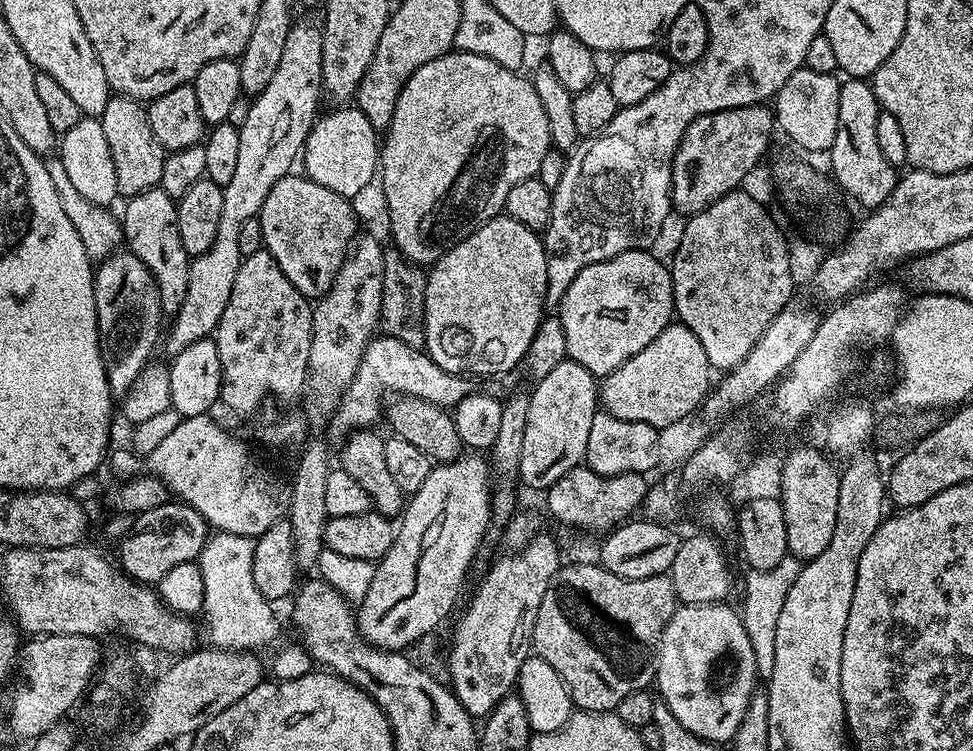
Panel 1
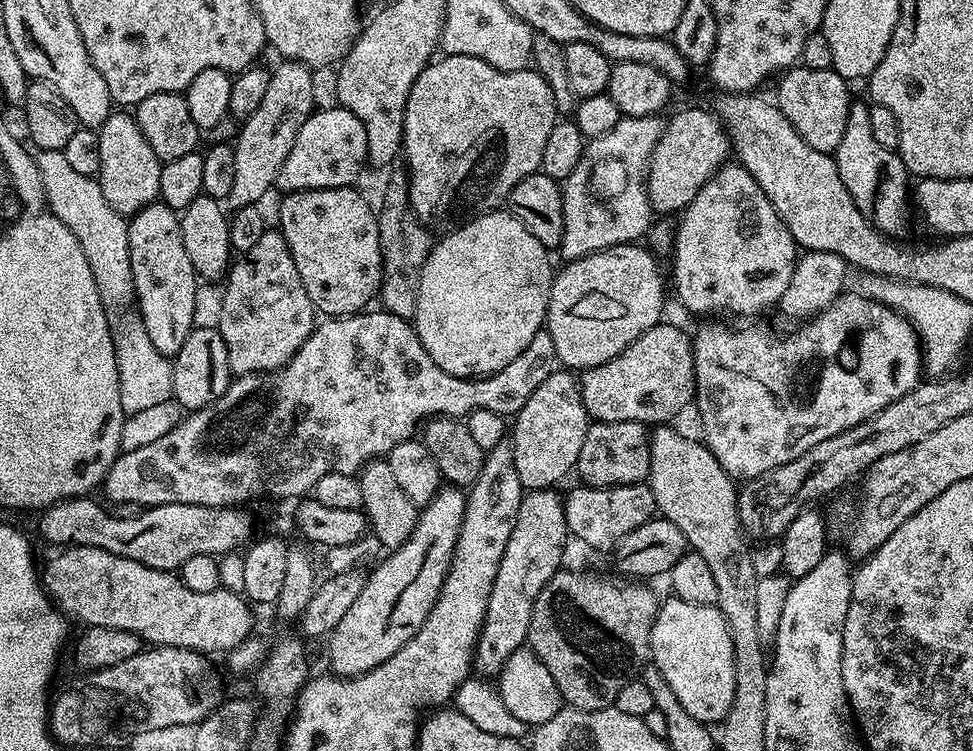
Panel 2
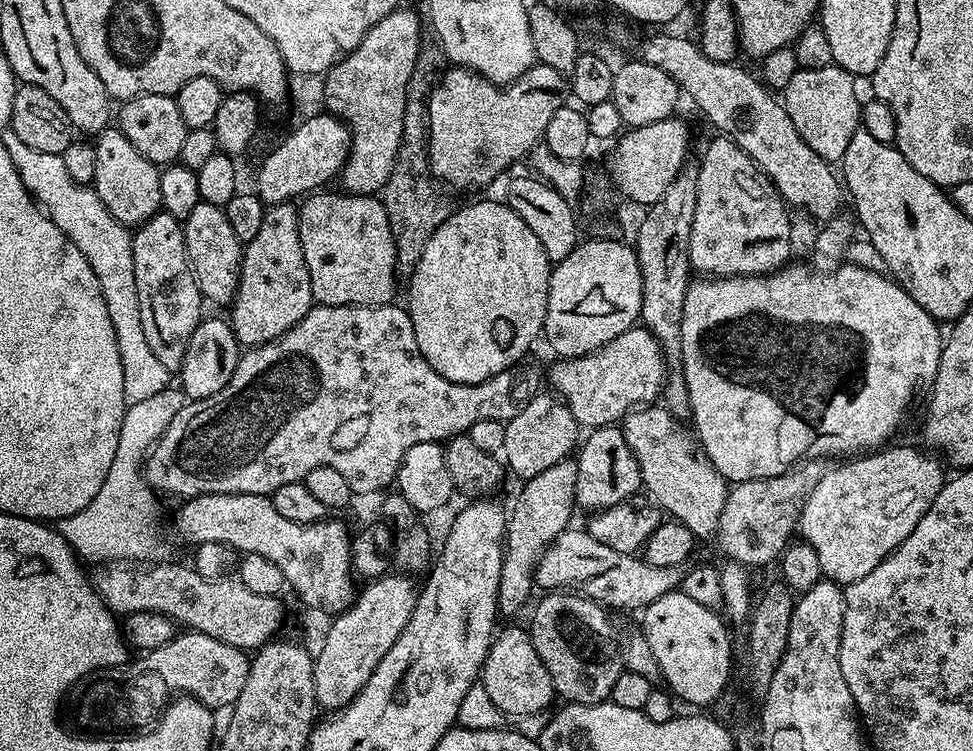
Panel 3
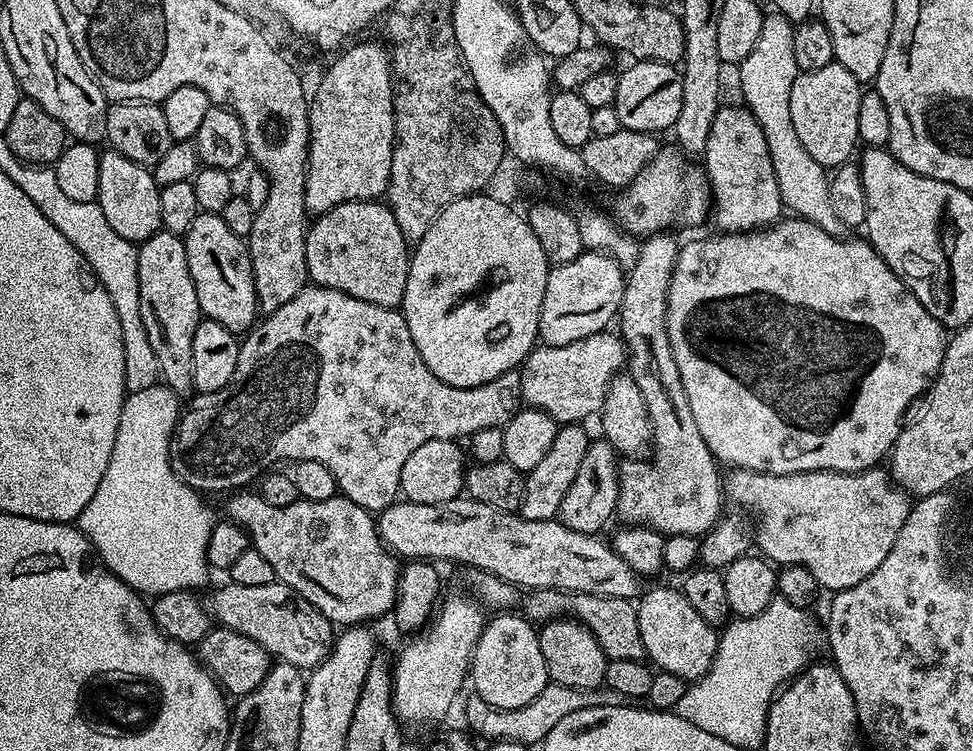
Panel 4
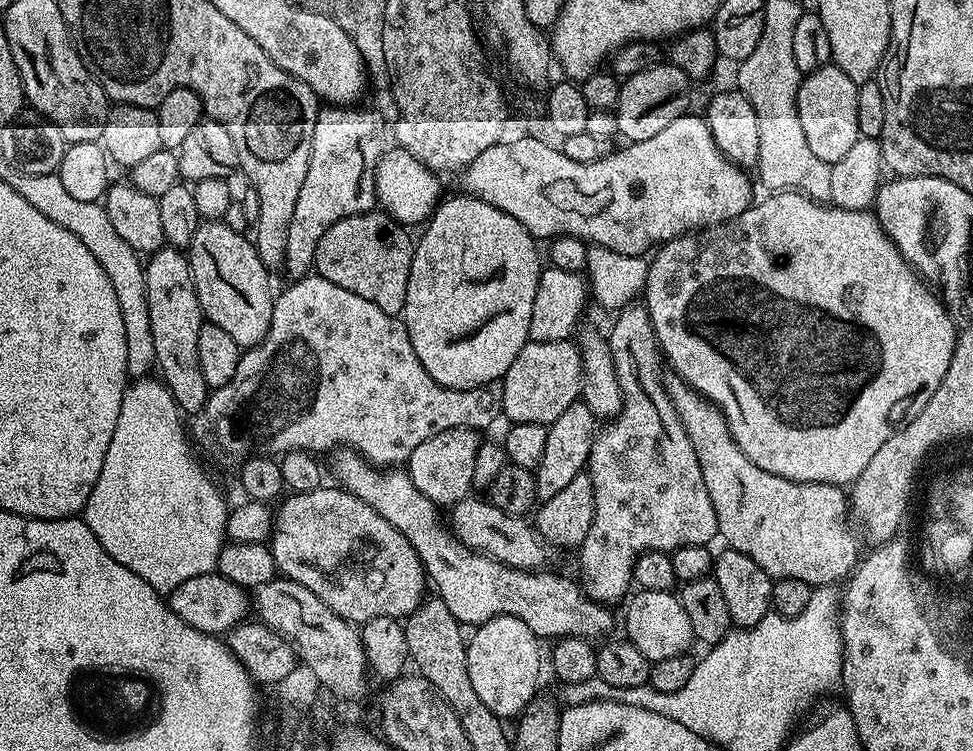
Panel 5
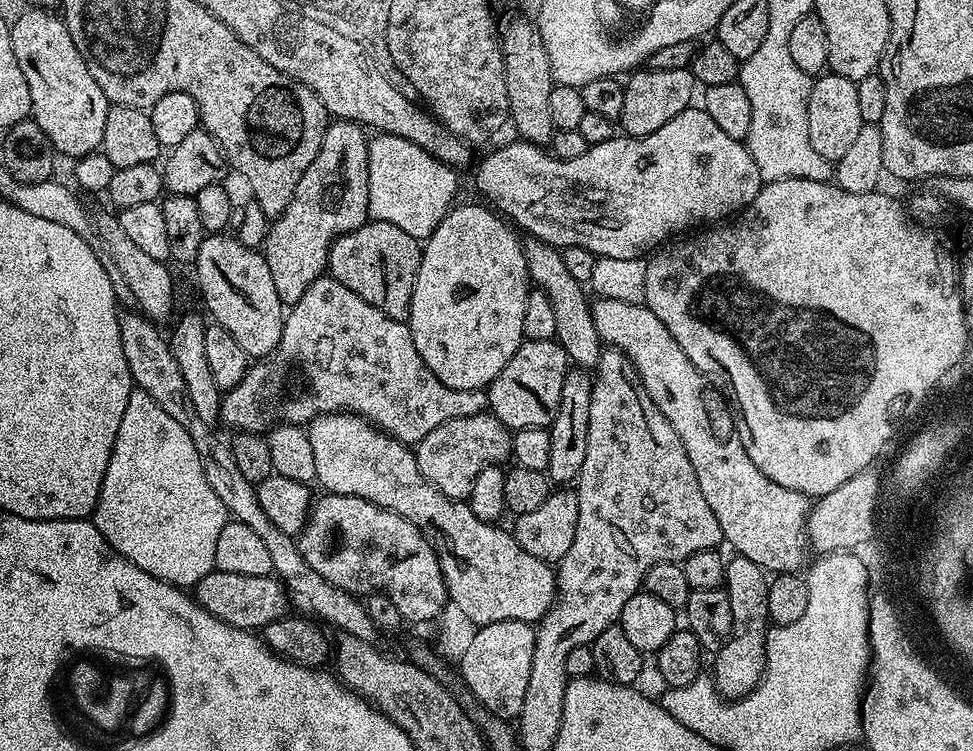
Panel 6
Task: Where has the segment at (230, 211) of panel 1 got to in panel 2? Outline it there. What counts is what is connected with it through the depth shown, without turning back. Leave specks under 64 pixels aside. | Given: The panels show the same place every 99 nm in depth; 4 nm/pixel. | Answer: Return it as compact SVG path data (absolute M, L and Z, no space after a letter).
M299 60L279 61L277 68L271 69L272 77L270 86L266 86L266 94L248 119L239 125L234 141L234 186L230 190L226 204L229 209L235 210L247 204L259 205L263 196L268 191L273 191L279 171L282 170L283 163L286 162L290 148L294 145L294 140L298 135L298 130L302 129L302 124L306 122L308 116L314 111L312 103L316 100L316 88L312 85L313 69L307 64L300 63Z

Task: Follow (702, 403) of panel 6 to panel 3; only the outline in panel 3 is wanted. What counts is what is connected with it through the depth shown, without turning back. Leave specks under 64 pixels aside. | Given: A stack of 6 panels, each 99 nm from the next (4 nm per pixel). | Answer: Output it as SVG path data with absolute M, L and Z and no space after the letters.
M892 446L881 447L859 458L845 459L837 463L840 464L837 468L829 467L818 486L814 486L814 490L805 498L800 512L799 539L814 546L814 554L818 554L818 566L822 566L824 576L841 586L858 582L858 578L866 578L874 566L878 566L898 545L906 542L906 538L910 538L910 530L918 526L922 514L930 510L934 498L938 498L946 482L945 465L935 455L927 451L919 452L916 448L888 447Z

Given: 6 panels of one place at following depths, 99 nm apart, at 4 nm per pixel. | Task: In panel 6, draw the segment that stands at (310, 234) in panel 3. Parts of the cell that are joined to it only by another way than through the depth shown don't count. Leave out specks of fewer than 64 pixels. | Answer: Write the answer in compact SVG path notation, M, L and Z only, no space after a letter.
M369 219L367 224L347 232L345 236L339 236L332 244L327 271L351 292L358 294L362 302L370 302L370 306L382 310L382 314L390 318L407 321L421 251L421 241L410 238L406 230L390 226L390 222Z

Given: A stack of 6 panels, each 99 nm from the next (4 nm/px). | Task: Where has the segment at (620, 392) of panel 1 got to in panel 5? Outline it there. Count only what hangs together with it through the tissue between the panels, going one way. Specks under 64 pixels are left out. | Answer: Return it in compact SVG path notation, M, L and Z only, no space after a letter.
M571 339L558 342L529 342L518 350L518 358L510 362L502 381L503 419L512 424L534 422L549 425L566 410L566 406L581 399L584 385L584 371L579 347Z

